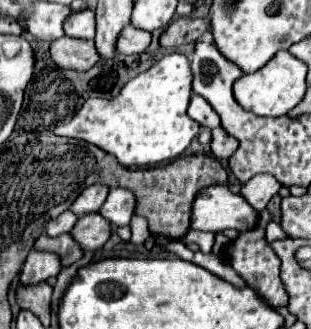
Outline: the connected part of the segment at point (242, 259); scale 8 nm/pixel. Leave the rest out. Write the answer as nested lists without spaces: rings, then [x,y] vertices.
[[[264,210],[260,212],[260,222],[254,230],[250,232],[242,232],[232,244],[230,248],[224,252],[224,256],[228,256],[232,268],[238,272],[238,276],[242,276],[248,286],[270,306],[286,306],[286,290],[280,282],[280,258],[272,252],[272,248],[266,244],[266,238],[264,238],[264,226],[266,222],[270,222],[270,214]]]

